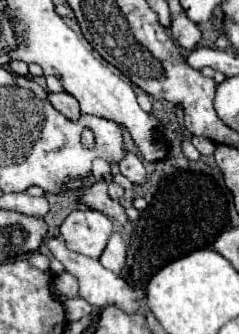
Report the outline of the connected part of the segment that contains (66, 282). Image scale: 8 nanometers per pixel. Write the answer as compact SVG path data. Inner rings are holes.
M63 271L53 281L53 295L61 301L67 297L77 297L77 279L73 275L69 275L67 271Z

